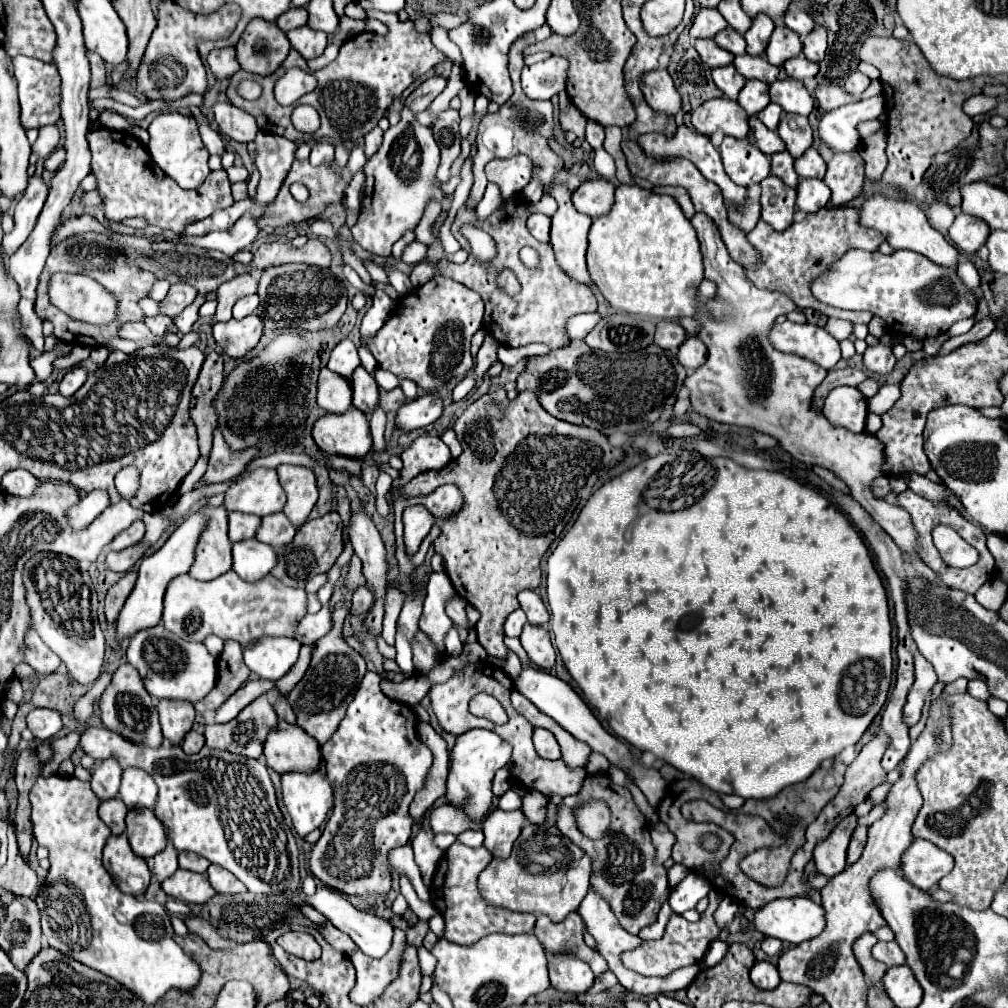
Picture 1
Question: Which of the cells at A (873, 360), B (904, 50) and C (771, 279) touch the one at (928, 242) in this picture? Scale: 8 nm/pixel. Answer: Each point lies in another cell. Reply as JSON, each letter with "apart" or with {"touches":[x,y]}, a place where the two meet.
{"A":"apart","B":{"touches":[906,197]},"C":{"touches":[869,226]}}

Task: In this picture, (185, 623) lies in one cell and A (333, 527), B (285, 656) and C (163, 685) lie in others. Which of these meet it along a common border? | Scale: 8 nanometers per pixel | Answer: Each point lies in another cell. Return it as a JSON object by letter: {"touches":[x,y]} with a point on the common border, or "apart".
{"A":{"touches":[285,584]},"B":{"touches":[268,636]},"C":{"touches":[179,636]}}

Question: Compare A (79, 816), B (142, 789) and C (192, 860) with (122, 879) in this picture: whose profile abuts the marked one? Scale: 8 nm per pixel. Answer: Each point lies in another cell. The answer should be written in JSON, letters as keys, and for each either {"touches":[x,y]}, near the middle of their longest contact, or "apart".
{"A":{"touches":[110,873]},"B":"apart","C":"apart"}

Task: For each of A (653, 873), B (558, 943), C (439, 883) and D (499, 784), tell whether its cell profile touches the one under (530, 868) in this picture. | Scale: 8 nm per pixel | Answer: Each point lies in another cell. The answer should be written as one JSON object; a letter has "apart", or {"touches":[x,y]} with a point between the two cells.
{"A":{"touches":[578,848]},"B":{"touches":[552,920]},"C":{"touches":[491,905]},"D":"apart"}

